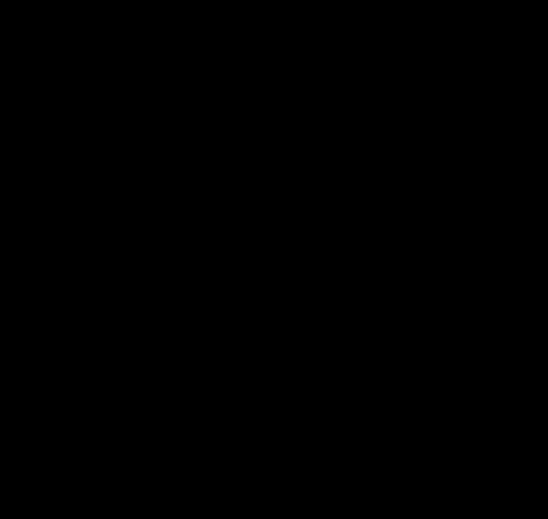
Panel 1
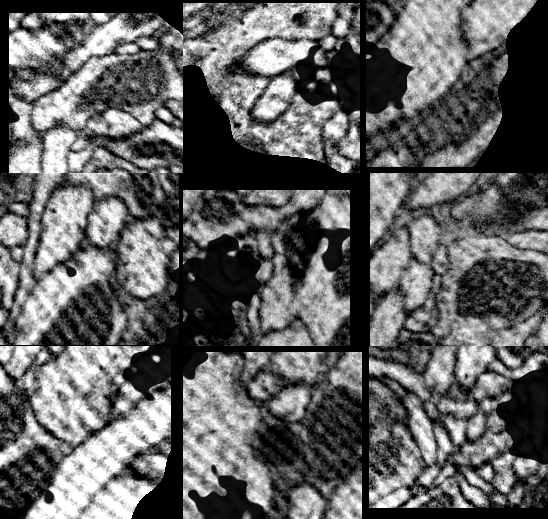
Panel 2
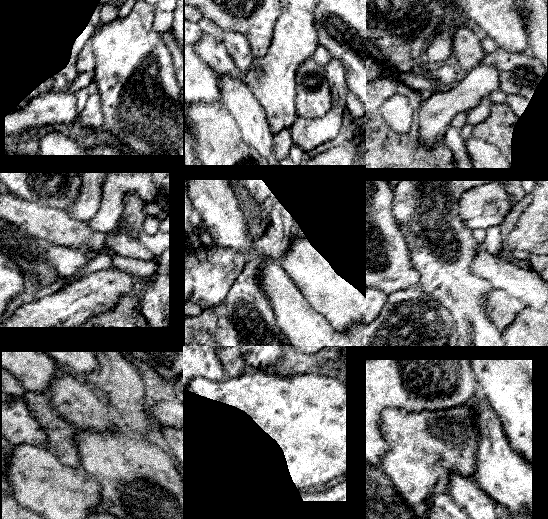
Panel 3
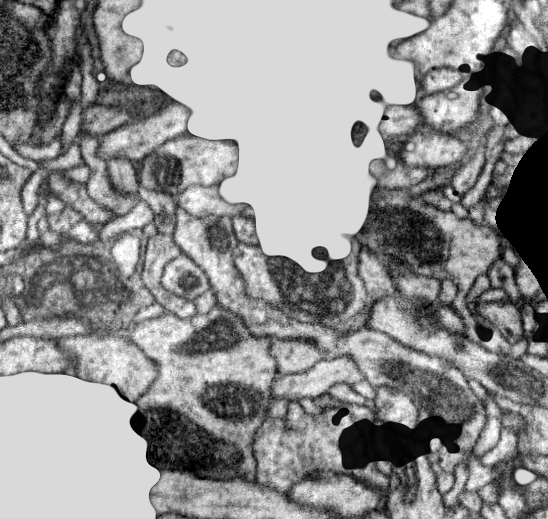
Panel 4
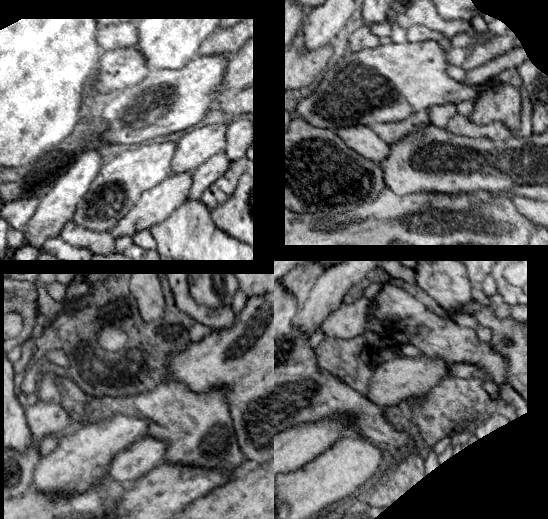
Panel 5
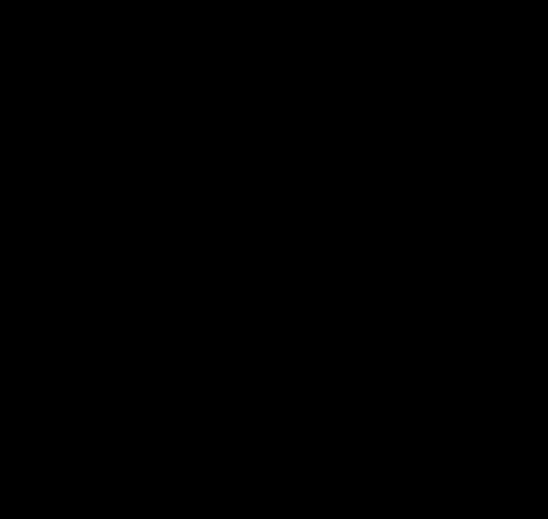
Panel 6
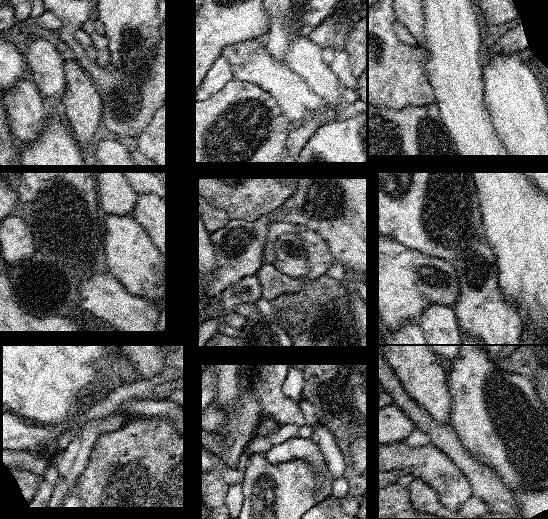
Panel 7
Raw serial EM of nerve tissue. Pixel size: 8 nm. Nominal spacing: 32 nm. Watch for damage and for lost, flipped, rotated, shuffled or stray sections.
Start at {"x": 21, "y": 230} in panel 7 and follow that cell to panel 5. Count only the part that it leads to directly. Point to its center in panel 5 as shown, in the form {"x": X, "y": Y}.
{"x": 123, "y": 69}

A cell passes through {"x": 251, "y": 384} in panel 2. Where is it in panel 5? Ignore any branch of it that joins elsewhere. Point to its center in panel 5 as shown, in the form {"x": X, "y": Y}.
{"x": 114, "y": 36}

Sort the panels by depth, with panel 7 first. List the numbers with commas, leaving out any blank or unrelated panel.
7, 2, 4, 3, 5

